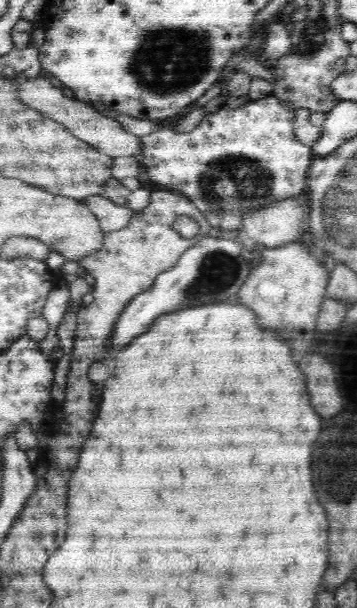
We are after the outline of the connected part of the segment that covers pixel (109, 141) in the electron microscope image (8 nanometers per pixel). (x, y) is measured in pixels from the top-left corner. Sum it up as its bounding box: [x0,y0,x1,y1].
[17,74,143,157]

